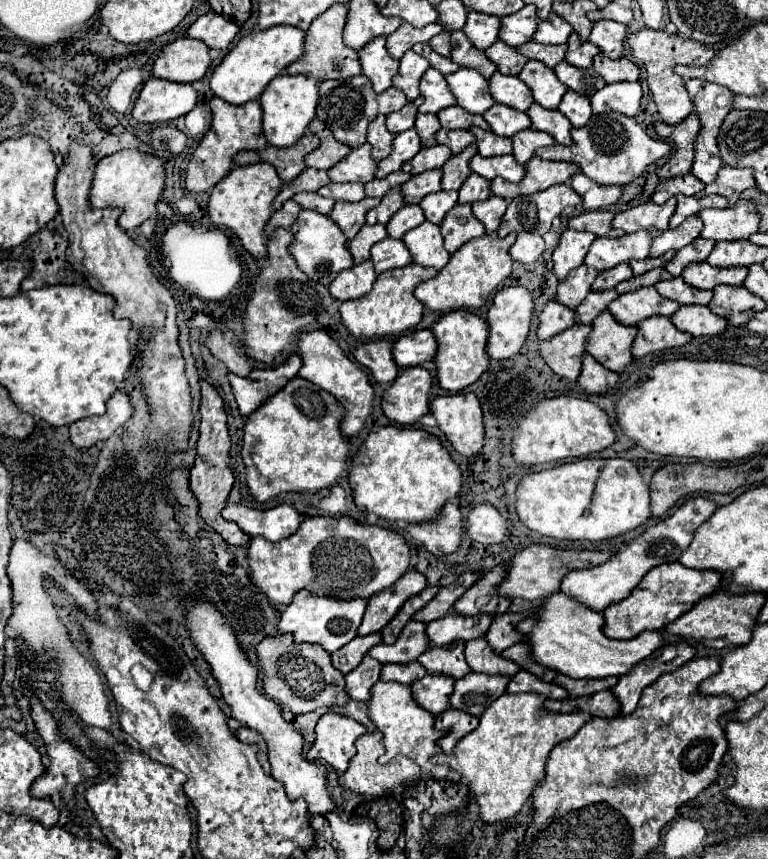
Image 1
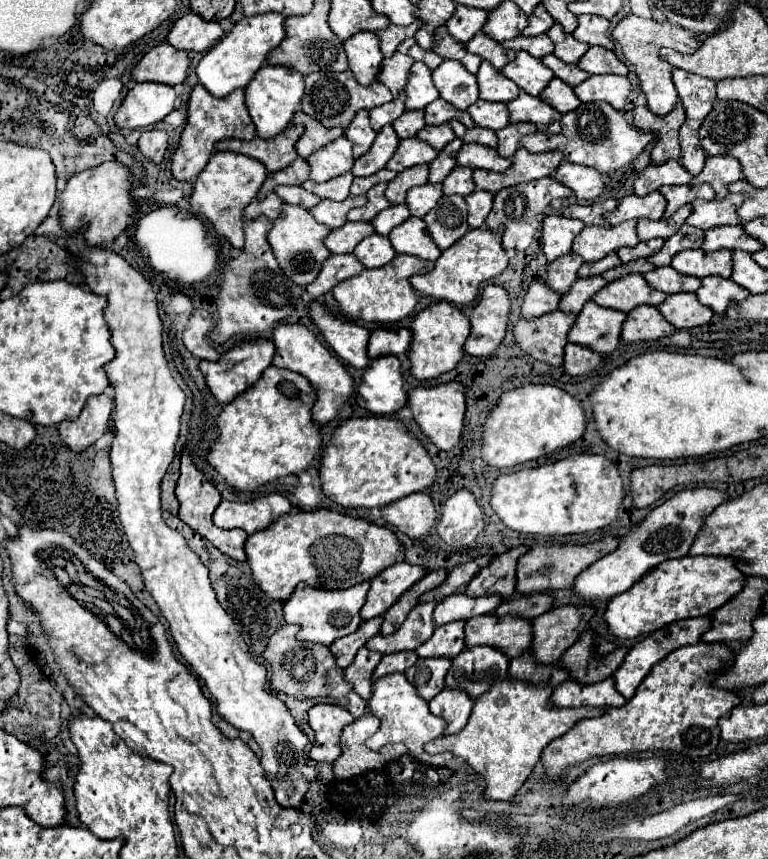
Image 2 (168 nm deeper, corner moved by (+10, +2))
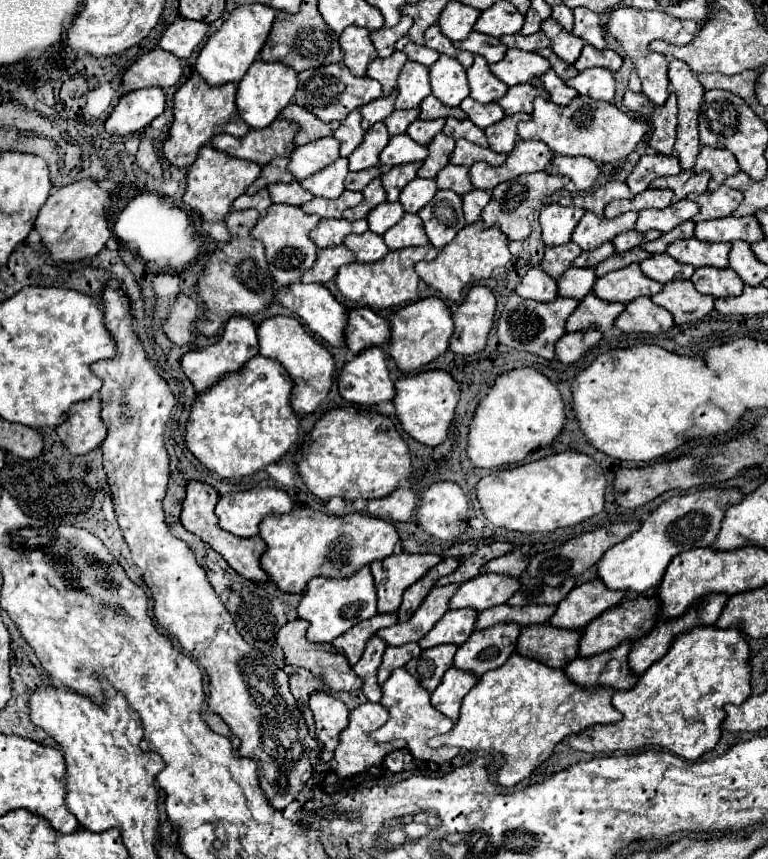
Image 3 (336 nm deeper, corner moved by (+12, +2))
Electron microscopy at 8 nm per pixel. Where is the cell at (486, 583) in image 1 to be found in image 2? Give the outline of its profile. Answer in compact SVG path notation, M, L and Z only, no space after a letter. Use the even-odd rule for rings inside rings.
M514 547L502 555L496 555L494 561L480 569L478 575L466 585L464 593L470 597L480 597L480 595L502 595L510 597L516 589L516 563L518 559L528 551L528 547Z

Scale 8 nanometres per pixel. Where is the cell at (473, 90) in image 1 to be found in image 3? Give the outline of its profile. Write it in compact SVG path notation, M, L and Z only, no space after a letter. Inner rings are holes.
M440 55L440 59L430 67L430 85L432 95L448 107L458 107L466 97L470 97L466 69L448 55Z

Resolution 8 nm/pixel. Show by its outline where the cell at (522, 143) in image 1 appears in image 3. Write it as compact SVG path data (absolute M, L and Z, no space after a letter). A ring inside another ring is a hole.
M516 113L512 117L504 117L496 125L490 125L484 131L488 141L490 141L490 149L496 153L510 153L516 145L516 125L520 121L528 121L528 119L532 119L532 115Z

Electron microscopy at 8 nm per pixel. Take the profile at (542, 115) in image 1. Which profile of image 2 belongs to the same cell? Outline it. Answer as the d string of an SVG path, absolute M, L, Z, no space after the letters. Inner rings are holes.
M520 91L520 95L512 101L506 103L508 113L510 113L510 123L518 121L530 121L534 123L540 131L546 133L558 133L560 131L560 117L562 113L544 103L538 97L528 95L526 91Z

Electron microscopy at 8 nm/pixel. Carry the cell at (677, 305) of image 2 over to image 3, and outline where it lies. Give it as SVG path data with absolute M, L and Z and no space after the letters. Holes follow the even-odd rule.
M690 281L666 283L652 301L670 311L676 325L696 323L714 309L714 297L698 293Z

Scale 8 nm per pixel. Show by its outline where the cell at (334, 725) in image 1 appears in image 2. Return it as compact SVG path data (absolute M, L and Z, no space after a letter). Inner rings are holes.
M318 703L308 711L310 727L316 733L316 743L310 749L310 759L332 763L340 753L340 733L346 725L354 723L354 717L340 705Z

